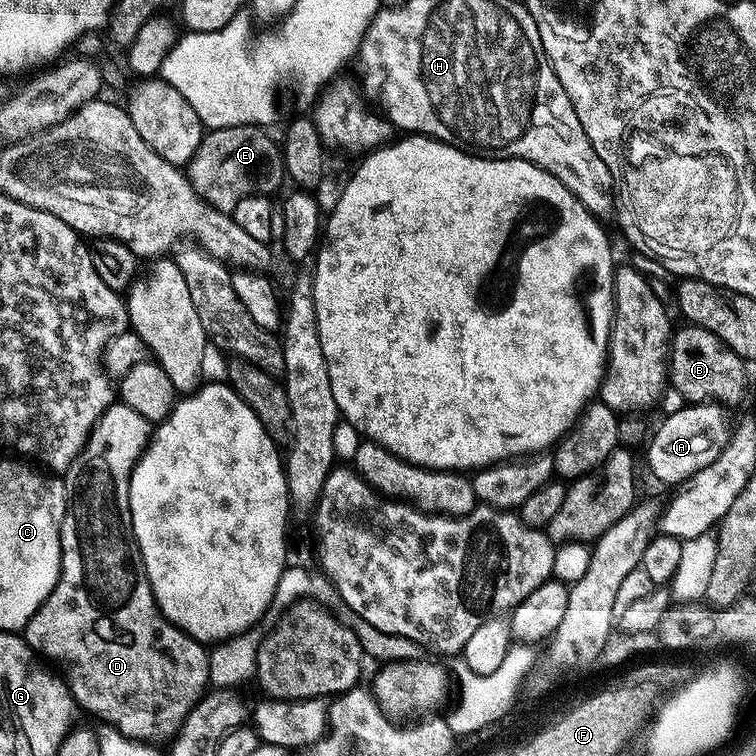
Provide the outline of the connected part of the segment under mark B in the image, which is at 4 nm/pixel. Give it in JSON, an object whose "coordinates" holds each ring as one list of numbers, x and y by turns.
{"coordinates":[[688,324,683,326,684,328,677,327,672,337,670,345,670,351,668,353,668,379,671,387,676,387,676,392,681,396,681,401,687,402,688,404,718,404,721,406,729,406,728,404,740,404,744,400,744,391,748,388,748,372,746,369,746,362,738,354,734,354,734,350,730,350,730,346,726,346,722,341,717,338,710,330,705,328,699,328,696,324]]}

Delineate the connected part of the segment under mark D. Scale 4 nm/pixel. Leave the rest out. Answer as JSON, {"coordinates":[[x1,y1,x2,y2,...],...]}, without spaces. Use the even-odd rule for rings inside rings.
{"coordinates":[[113,402,102,414,102,418,98,418,98,422,93,426,92,432,88,436,86,446,80,451,80,456,74,458,74,462,62,476,68,499,68,509,64,515,64,521,60,524,60,581,54,586,54,590,46,598,46,602,42,602,42,606,38,606,38,610,30,618,28,625,22,629,22,635,26,643,32,647,33,652,43,657,45,661,53,660,53,662,48,662,55,665,62,673,63,679,72,691,73,700,83,711,85,708,88,712,96,712,97,721,112,724,121,734,132,740,141,740,146,744,160,746,163,740,165,742,171,741,179,732,182,722,190,714,190,710,199,702,200,697,205,695,210,681,208,674,209,649,201,641,195,640,193,636,170,623,160,613,160,607,156,604,144,563,140,557,140,547,136,545,136,535,132,532,132,514,128,511,130,478,137,462,148,449,148,441,152,439,153,431,153,421,142,418,142,414,137,414,135,410,130,410,130,406,119,402]]}

